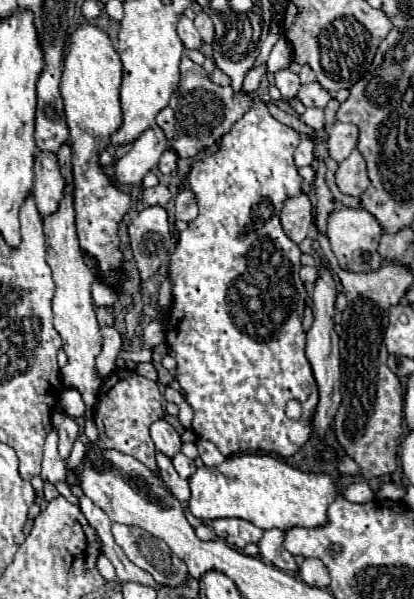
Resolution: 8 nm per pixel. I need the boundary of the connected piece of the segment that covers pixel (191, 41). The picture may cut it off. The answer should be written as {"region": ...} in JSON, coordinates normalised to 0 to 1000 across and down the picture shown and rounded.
{"region":[[[442,27],[442,30],[432,33],[432,40],[428,40],[428,57],[432,57],[447,83],[481,83],[481,80],[490,77],[490,67],[486,67],[476,47],[466,43],[466,37],[461,37],[452,27]]]}

